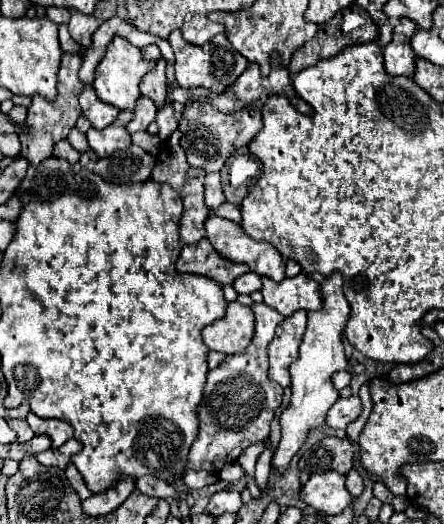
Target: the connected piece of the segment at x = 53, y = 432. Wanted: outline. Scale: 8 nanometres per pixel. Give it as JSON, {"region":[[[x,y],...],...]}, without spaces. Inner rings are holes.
{"region":[[[28,413],[26,421],[36,435],[40,435],[40,433],[48,435],[52,439],[52,447],[60,447],[64,441],[68,441],[74,435],[70,423],[66,423],[62,419],[58,419],[58,421],[56,419],[42,419],[34,413]]]}

